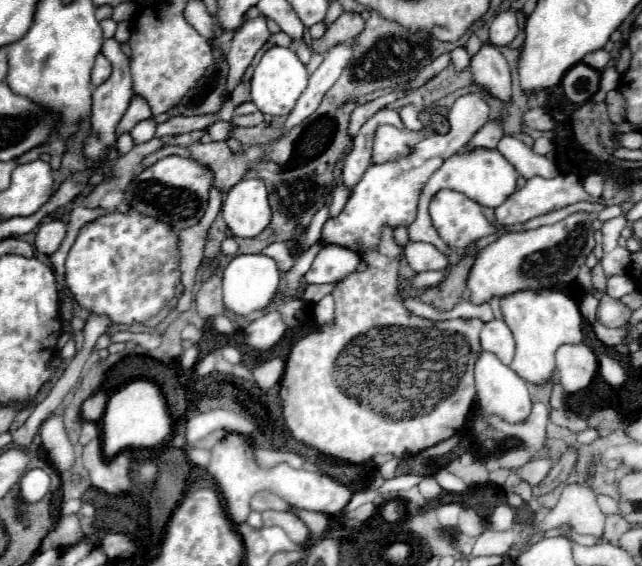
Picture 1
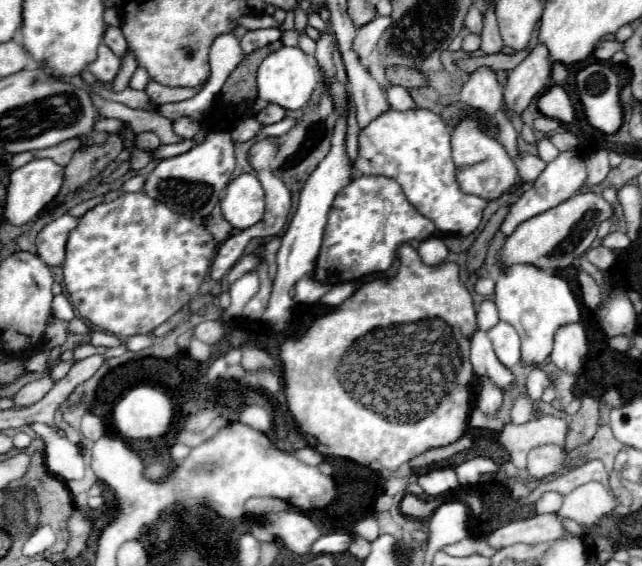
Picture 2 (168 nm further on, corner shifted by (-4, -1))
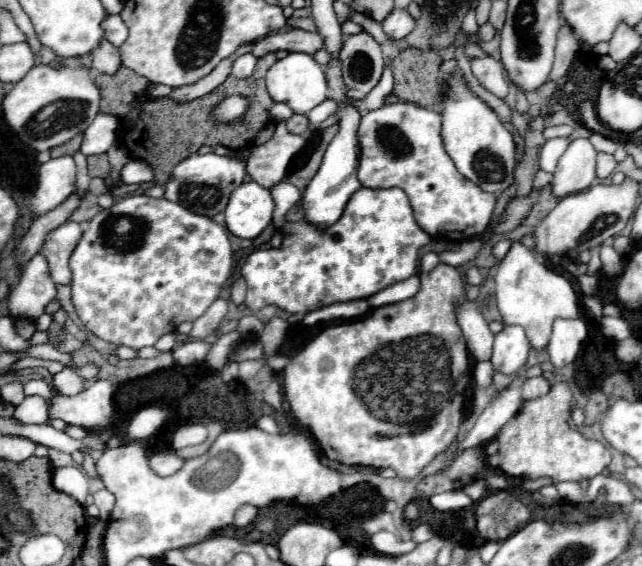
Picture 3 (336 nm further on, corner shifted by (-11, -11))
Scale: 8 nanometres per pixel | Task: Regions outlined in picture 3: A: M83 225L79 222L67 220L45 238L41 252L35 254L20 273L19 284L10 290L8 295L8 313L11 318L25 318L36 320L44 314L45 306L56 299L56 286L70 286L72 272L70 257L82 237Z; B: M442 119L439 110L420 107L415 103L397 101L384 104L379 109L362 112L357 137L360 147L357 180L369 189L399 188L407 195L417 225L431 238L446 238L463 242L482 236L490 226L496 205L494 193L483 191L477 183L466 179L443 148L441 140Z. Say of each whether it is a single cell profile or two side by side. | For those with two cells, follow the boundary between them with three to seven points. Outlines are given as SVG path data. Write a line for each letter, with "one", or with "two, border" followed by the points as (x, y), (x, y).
A: two, border (41, 252), (47, 261), (50, 277), (56, 285)
B: one

